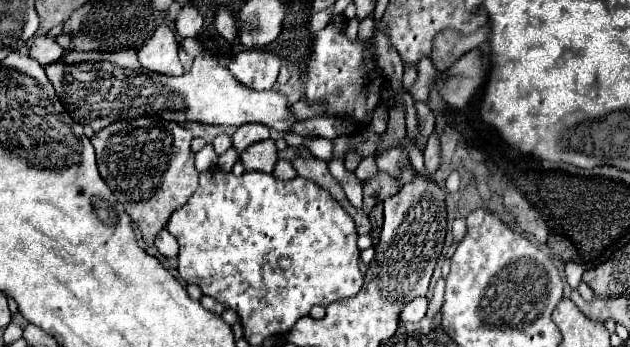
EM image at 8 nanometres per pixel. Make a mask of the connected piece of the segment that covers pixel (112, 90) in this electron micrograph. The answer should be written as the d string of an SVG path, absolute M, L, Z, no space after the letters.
M135 48L117 52L67 52L63 60L47 64L45 74L71 118L79 124L89 124L95 132L113 122L141 116L159 116L171 122L193 120L219 126L259 122L279 132L291 130L293 124L285 96L275 90L257 92L243 86L227 68L221 68L217 58L209 52L199 54L193 68L181 78L145 70L139 66Z

